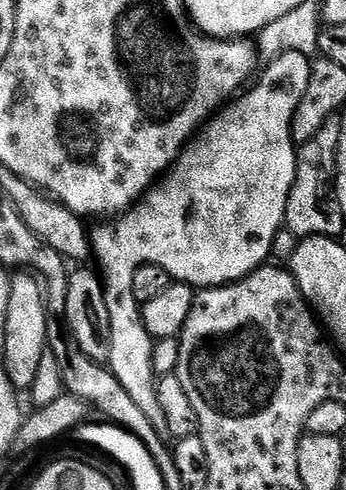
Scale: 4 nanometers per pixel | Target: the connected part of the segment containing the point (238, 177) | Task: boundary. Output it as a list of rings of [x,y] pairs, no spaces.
[[[287,51],[272,58],[266,64],[269,66],[265,74],[256,78],[257,86],[250,93],[242,92],[236,100],[226,104],[181,150],[169,172],[152,189],[148,189],[124,213],[98,224],[101,226],[92,230],[93,257],[105,287],[107,315],[111,315],[107,367],[115,379],[119,379],[123,391],[131,395],[139,411],[143,411],[153,429],[167,430],[167,419],[163,416],[163,407],[159,407],[158,378],[153,372],[155,338],[146,331],[141,306],[135,295],[131,295],[135,271],[144,265],[170,271],[201,269],[200,288],[214,289],[217,285],[242,281],[248,273],[254,273],[270,260],[273,240],[285,224],[287,199],[295,183],[298,146],[289,128],[295,107],[299,107],[299,99],[303,99],[303,91],[307,91],[307,83],[311,79],[309,63],[310,58],[299,51]]]

